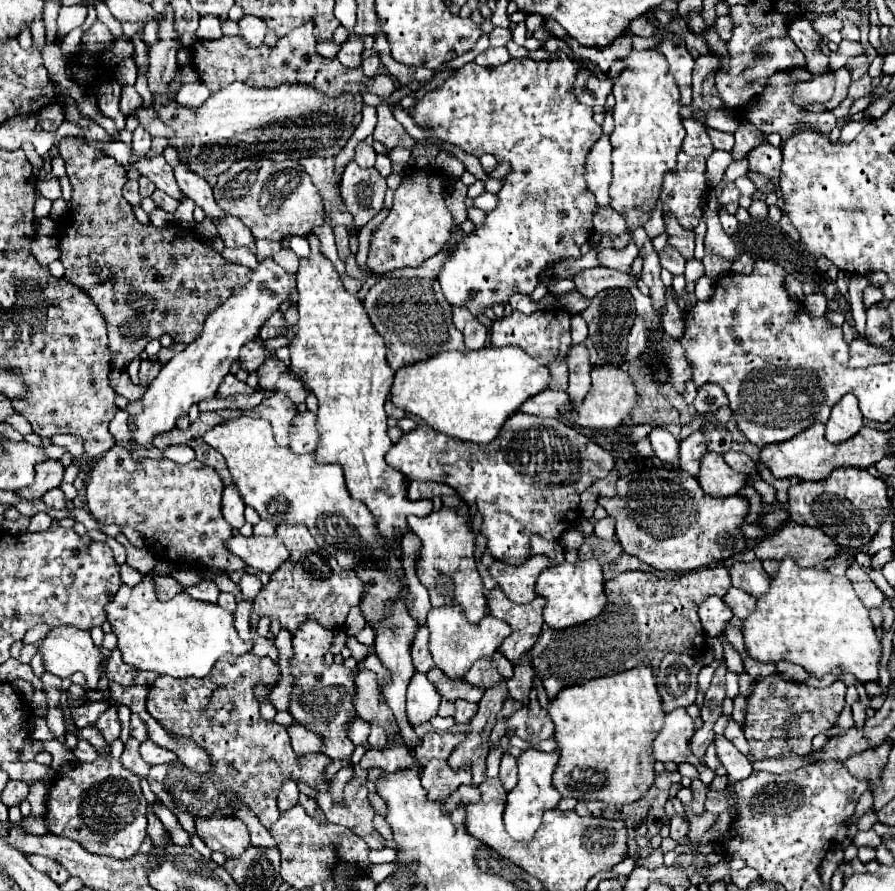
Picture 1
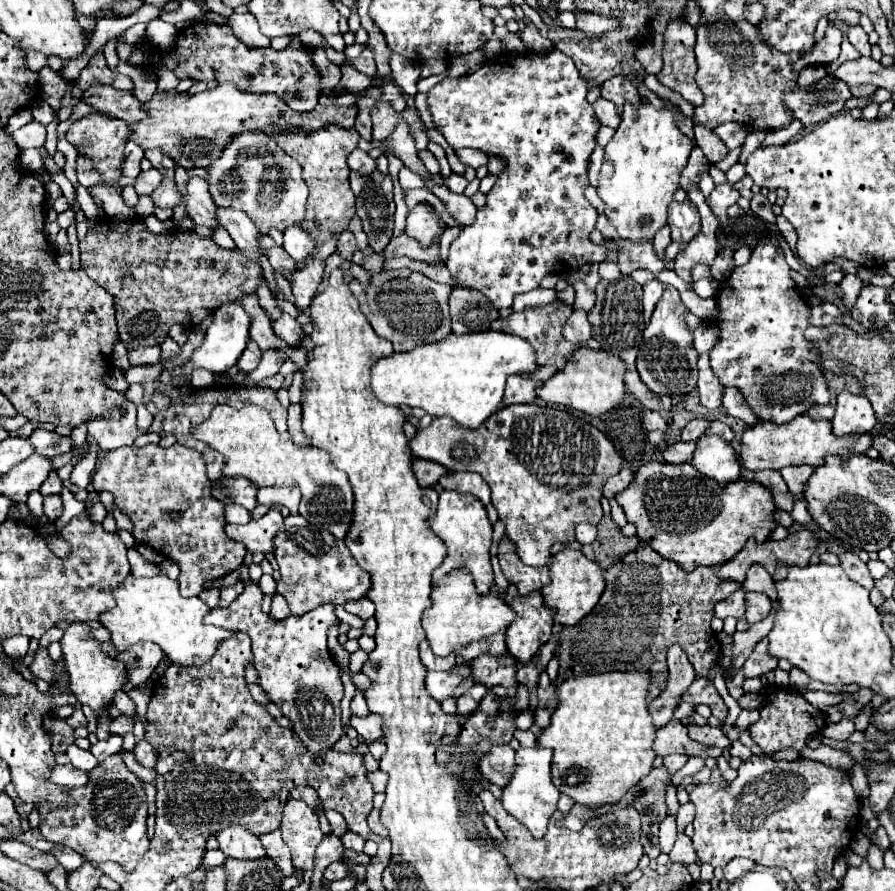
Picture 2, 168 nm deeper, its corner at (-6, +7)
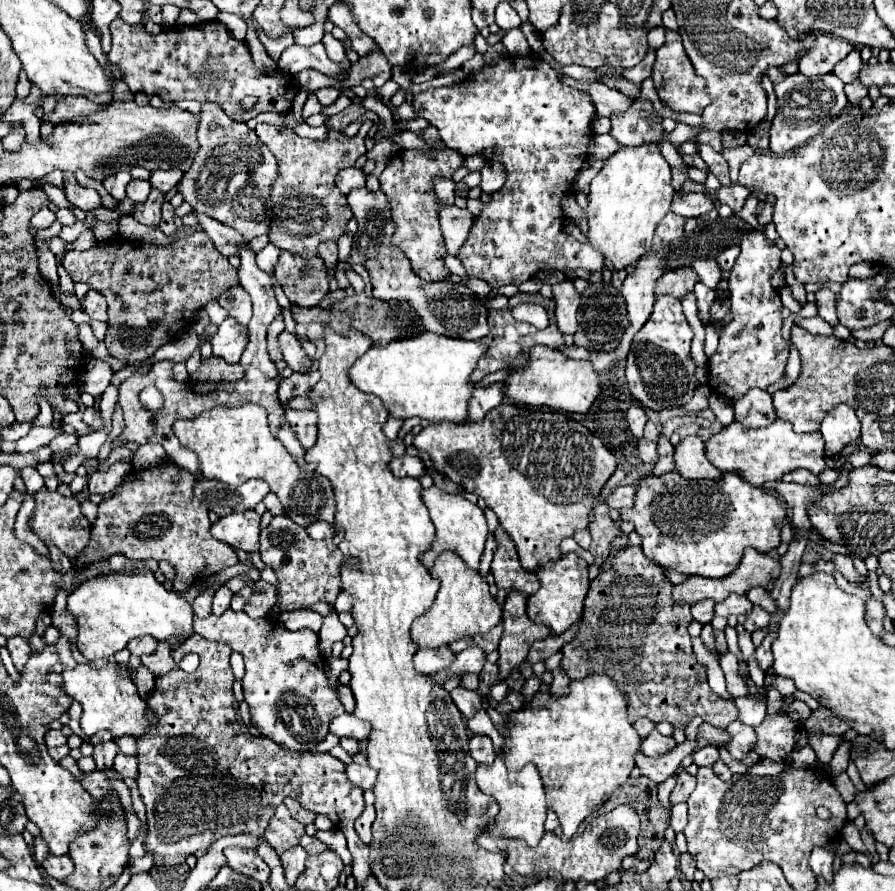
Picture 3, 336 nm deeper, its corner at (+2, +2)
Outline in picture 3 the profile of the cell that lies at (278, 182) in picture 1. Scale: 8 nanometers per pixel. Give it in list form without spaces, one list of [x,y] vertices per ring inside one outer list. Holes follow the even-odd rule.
[[[204,102],[198,126],[198,154],[178,184],[184,200],[226,226],[236,228],[244,240],[268,234],[272,220],[272,184],[278,176],[278,162],[266,144],[260,144],[254,130],[244,122],[230,120],[218,104]]]

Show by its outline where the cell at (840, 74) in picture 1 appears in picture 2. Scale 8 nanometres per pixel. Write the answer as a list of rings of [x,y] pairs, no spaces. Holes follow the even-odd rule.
[[[826,75],[810,87],[794,87],[784,91],[784,107],[792,113],[792,119],[802,121],[804,127],[830,119],[844,109],[844,103],[852,97],[846,83],[836,83]]]

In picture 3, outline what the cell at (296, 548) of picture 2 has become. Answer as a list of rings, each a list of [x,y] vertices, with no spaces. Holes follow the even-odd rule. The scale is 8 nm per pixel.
[[[274,516],[268,528],[260,532],[260,556],[278,576],[278,600],[280,612],[292,612],[310,608],[318,602],[334,604],[340,590],[342,566],[358,568],[356,558],[348,558],[332,540],[312,540],[308,532],[286,516]]]

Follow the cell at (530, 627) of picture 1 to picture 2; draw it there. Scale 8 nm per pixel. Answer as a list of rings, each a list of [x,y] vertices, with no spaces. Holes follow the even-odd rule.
[[[510,587],[504,595],[504,601],[516,613],[512,625],[506,631],[508,653],[520,663],[530,663],[536,651],[552,637],[554,611],[544,607],[540,591],[522,597],[514,587]]]

